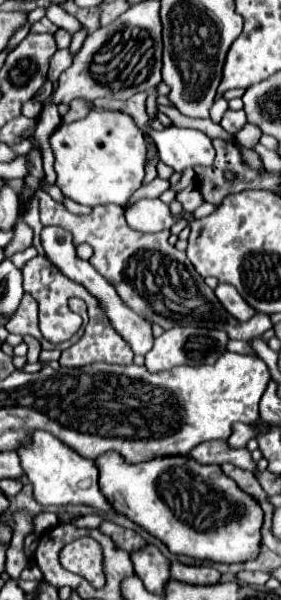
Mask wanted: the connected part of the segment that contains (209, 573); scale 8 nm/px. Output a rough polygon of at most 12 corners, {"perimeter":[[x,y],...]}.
{"perimeter":[[171,560],[175,580],[215,584],[221,572],[211,566],[187,566]]}

